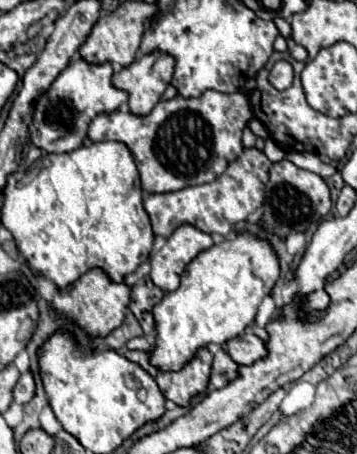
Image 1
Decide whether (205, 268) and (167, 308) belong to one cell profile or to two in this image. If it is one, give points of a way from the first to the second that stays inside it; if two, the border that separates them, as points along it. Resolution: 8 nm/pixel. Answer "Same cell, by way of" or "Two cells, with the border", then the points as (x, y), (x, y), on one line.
Same cell, by way of (182, 299)

